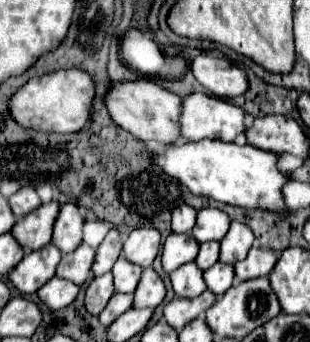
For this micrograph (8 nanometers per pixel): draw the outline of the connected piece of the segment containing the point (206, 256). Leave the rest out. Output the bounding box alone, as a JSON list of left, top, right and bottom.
[196,241,220,271]

